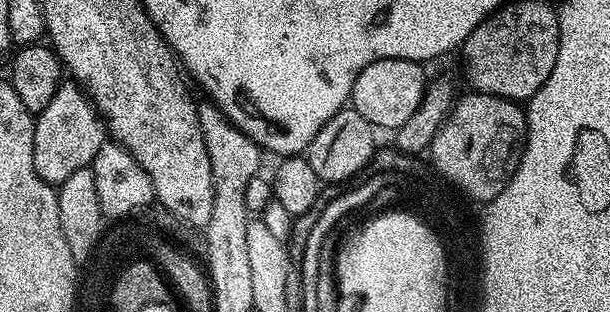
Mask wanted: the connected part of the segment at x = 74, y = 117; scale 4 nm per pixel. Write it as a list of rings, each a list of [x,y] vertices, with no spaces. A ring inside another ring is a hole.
[[[64,81],[57,92],[53,92],[53,100],[49,100],[35,118],[33,164],[37,168],[37,176],[52,184],[69,180],[73,172],[90,167],[108,138],[106,125],[86,90],[74,81]]]

